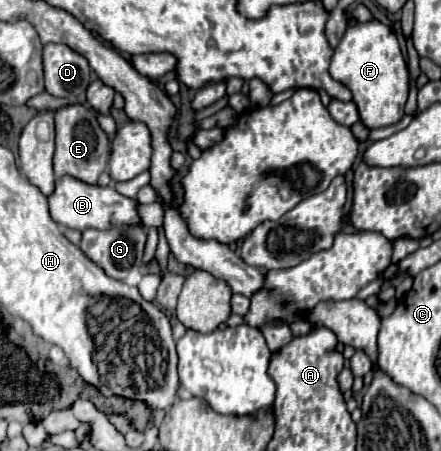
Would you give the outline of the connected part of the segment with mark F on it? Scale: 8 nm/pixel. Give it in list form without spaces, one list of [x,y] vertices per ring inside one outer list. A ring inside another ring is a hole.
[[[377,20],[365,24],[357,22],[355,26],[349,26],[339,46],[335,48],[329,72],[335,80],[345,84],[353,92],[353,102],[359,108],[359,118],[365,128],[385,128],[397,124],[405,116],[409,70],[401,52],[401,44],[389,26]]]

